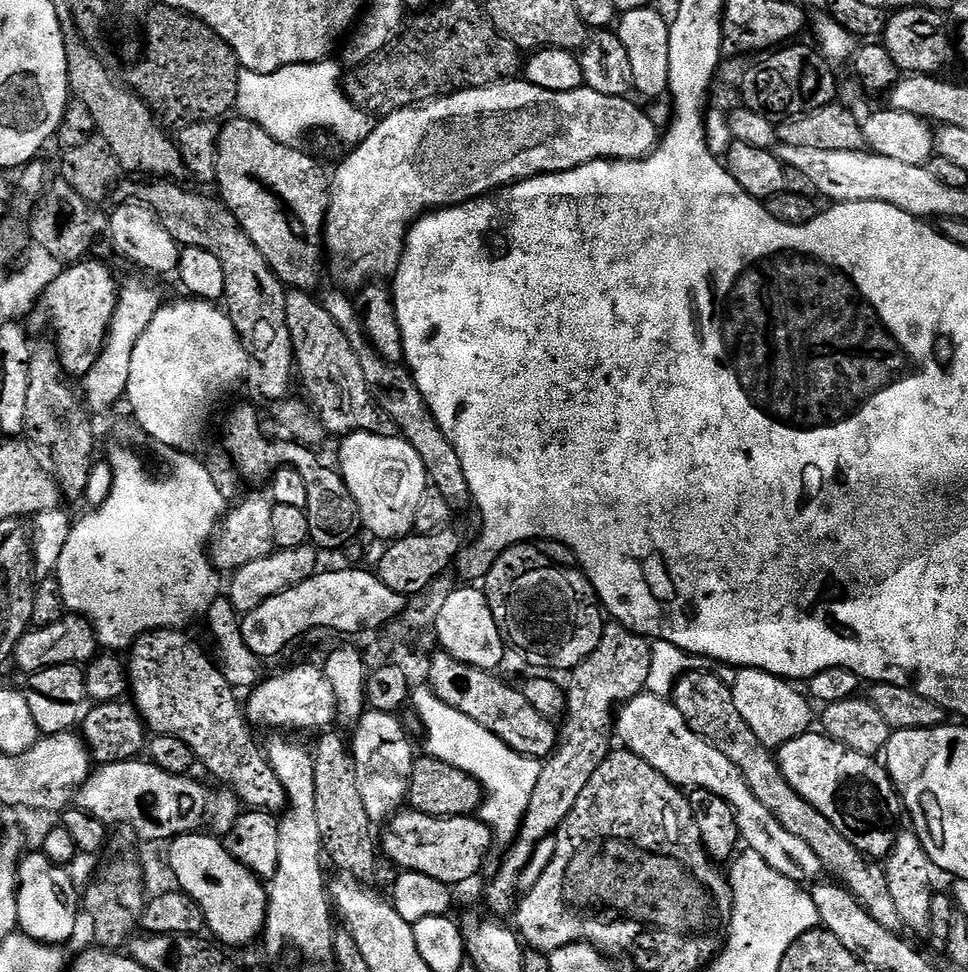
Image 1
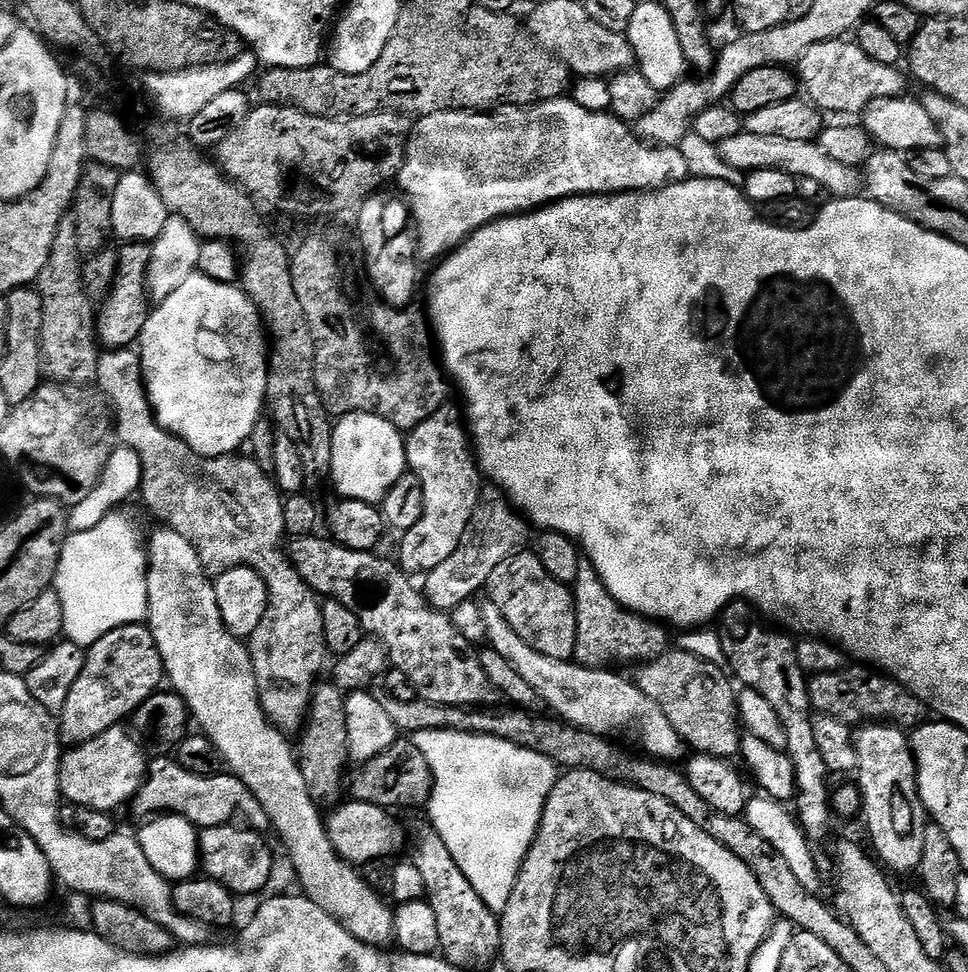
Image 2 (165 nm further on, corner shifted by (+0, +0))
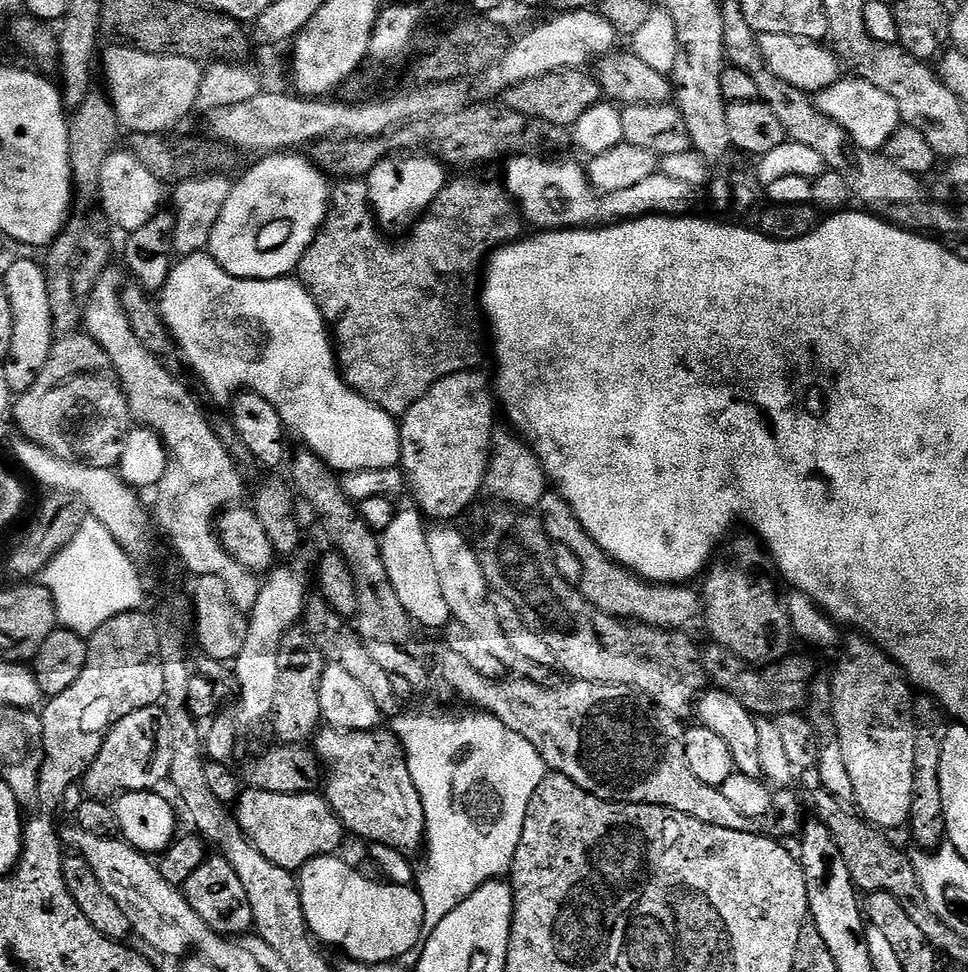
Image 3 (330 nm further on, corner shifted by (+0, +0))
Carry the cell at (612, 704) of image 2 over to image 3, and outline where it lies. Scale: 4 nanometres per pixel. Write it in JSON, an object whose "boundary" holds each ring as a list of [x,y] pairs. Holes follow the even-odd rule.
{"boundary":[[[432,526],[427,529],[431,557],[434,558],[435,569],[438,570],[438,582],[441,583],[442,595],[446,598],[451,619],[462,622],[462,626],[466,626],[466,630],[470,630],[470,634],[474,634],[474,638],[478,638],[509,673],[539,684],[545,683],[549,679],[549,669],[522,658],[522,654],[518,654],[518,650],[510,646],[510,638],[506,638],[502,622],[498,622],[498,614],[492,605],[493,593],[482,574],[479,555],[470,540],[468,544],[467,538],[452,527],[456,526]]]}

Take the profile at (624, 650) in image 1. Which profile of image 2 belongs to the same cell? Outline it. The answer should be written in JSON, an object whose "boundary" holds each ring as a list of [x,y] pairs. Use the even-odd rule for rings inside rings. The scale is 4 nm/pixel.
{"boundary":[[[581,559],[578,576],[571,585],[572,596],[576,599],[576,655],[575,663],[583,668],[603,668],[620,666],[623,660],[647,662],[655,660],[663,652],[669,651],[669,629],[659,620],[649,620],[636,612],[624,608],[606,590],[598,570],[587,559]]]}

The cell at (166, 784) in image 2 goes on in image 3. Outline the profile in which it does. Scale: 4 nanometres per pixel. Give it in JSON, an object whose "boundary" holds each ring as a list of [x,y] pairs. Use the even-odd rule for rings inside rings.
{"boundary":[[[245,787],[234,805],[234,817],[261,854],[266,854],[274,866],[282,866],[291,873],[304,868],[308,860],[339,853],[340,843],[346,837],[344,823],[334,814],[327,799],[316,792],[278,794]]]}

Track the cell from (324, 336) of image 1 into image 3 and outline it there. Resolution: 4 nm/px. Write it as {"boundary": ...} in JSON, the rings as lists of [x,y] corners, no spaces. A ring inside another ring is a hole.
{"boundary":[[[344,178],[340,184],[331,189],[328,212],[320,231],[310,242],[306,254],[300,260],[298,279],[305,290],[314,298],[322,318],[328,323],[330,335],[334,341],[336,363],[341,376],[362,398],[366,398],[374,406],[381,408],[387,416],[403,418],[410,406],[418,402],[442,378],[450,378],[450,374],[470,372],[481,367],[480,363],[486,356],[486,320],[482,315],[481,305],[478,303],[478,293],[482,288],[482,269],[492,253],[506,244],[512,244],[521,239],[526,232],[526,221],[516,203],[499,183],[483,184],[480,180],[456,180],[445,184],[444,189],[434,198],[431,208],[412,225],[410,231],[397,244],[391,244],[376,217],[372,214],[372,205],[368,202],[368,185],[360,178]]]}

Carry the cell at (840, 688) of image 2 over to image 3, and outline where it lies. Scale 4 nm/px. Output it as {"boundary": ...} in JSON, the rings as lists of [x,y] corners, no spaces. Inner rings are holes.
{"boundary":[[[712,642],[709,645],[702,652],[705,677],[726,694],[734,694],[734,698],[738,698],[738,702],[742,702],[742,706],[746,706],[753,716],[775,718],[791,712],[803,713],[807,709],[814,675],[812,664],[806,657],[792,654],[776,664],[749,666],[745,660],[738,658],[738,654],[726,650],[721,644]]]}

